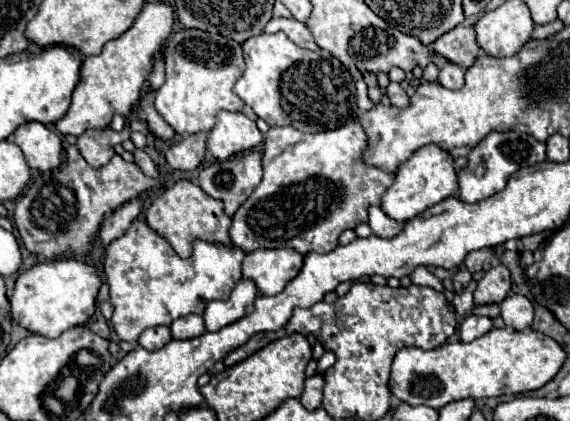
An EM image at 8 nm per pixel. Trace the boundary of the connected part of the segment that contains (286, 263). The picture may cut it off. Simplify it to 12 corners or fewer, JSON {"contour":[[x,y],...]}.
{"contour":[[256,249],[242,277],[260,295],[278,295],[300,271],[292,249]]}

